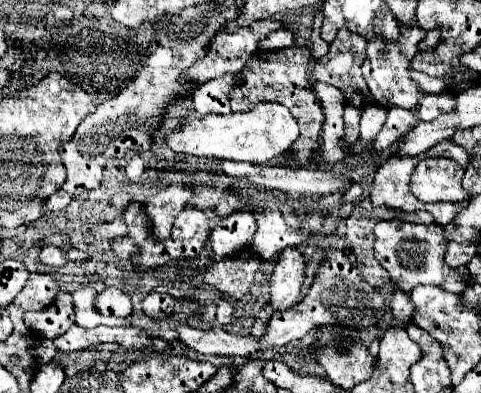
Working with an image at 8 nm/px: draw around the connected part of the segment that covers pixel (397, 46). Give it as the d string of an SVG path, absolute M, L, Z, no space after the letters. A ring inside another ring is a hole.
M401 26L401 36L397 38L397 42L383 44L379 38L369 40L367 62L361 66L361 72L363 72L363 78L377 104L381 104L385 108L399 106L399 108L409 108L409 110L417 106L421 92L419 92L417 84L409 78L407 68L409 68L413 56L419 52L419 42L425 38L425 34L427 34L425 30L419 30L415 26L407 28L407 30L403 30L403 26Z

